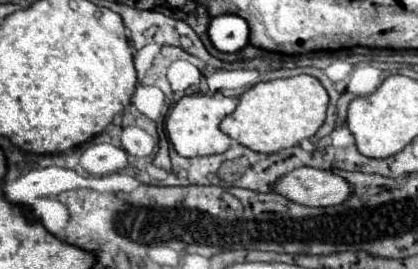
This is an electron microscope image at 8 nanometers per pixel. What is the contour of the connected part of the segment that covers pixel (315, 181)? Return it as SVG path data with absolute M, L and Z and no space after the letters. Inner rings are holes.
M302 166L280 176L272 184L272 192L304 206L334 206L350 196L350 184L328 170Z

